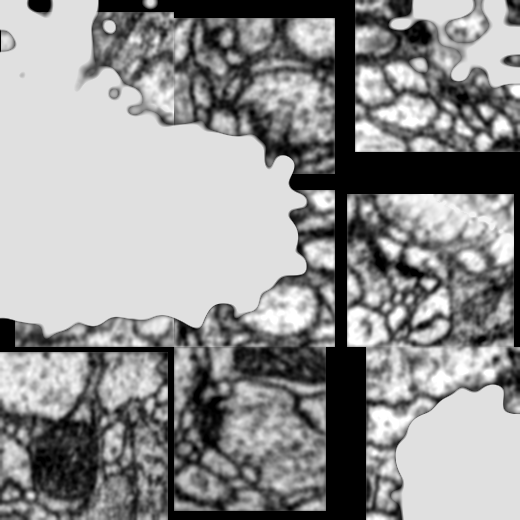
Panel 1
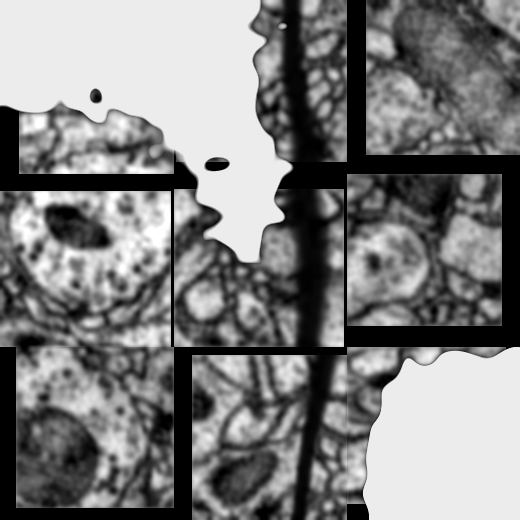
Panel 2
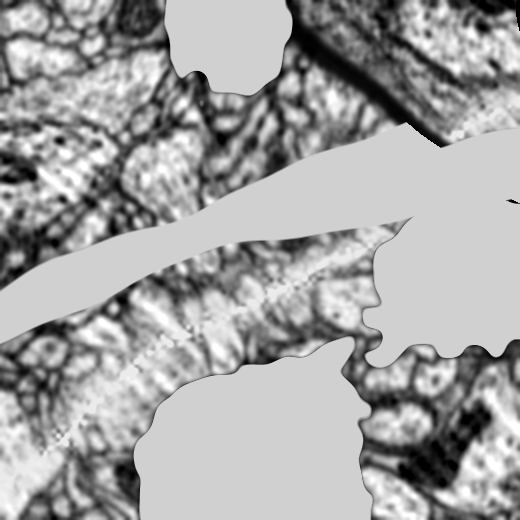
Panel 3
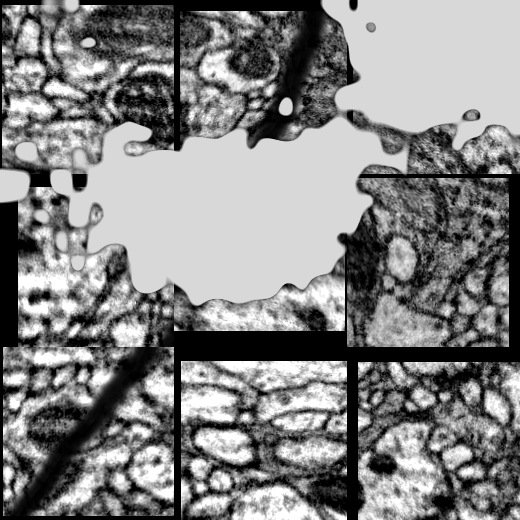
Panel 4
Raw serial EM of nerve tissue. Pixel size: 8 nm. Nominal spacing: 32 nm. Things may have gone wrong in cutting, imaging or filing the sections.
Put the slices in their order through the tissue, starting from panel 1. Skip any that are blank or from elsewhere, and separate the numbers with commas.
1, 3, 2, 4

